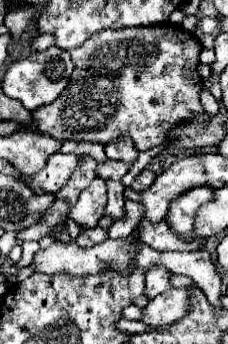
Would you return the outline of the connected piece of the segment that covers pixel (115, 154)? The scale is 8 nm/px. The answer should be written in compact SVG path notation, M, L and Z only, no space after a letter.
M119 140L119 144L107 144L105 146L105 154L111 160L119 160L125 164L135 164L139 152L135 152L135 148L131 148L131 140Z

